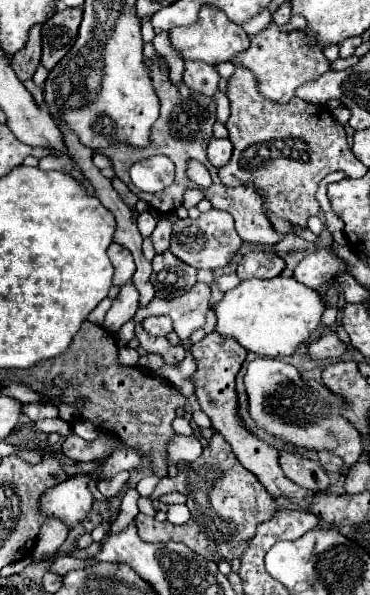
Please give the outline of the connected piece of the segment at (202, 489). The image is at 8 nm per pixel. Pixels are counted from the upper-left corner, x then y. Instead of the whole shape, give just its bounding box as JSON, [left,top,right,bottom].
[135,433,278,563]

